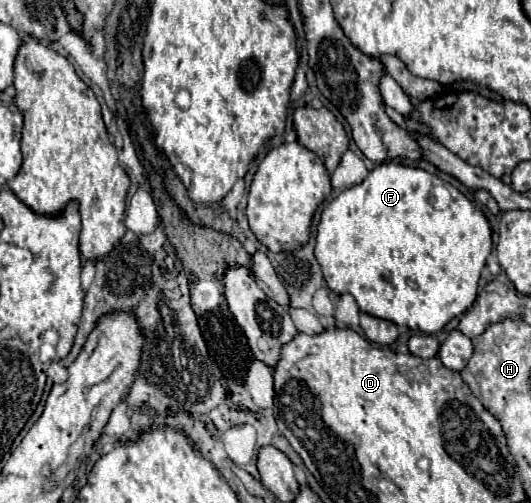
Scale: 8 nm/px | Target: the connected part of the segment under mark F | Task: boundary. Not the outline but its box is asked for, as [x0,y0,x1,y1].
[315,162,493,334]

